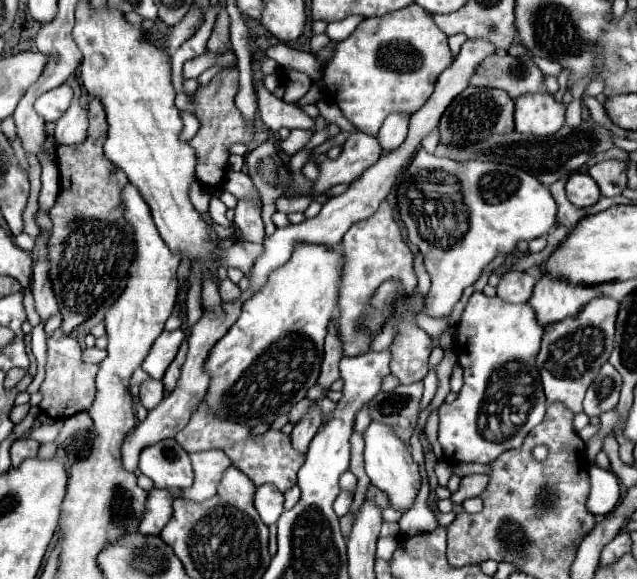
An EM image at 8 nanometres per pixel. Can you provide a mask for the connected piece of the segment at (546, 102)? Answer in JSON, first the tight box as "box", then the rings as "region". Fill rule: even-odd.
{"box":[516,93,566,135],"region":[[[550,93],[520,95],[516,99],[516,131],[530,135],[552,135],[564,125],[566,107]]]}

